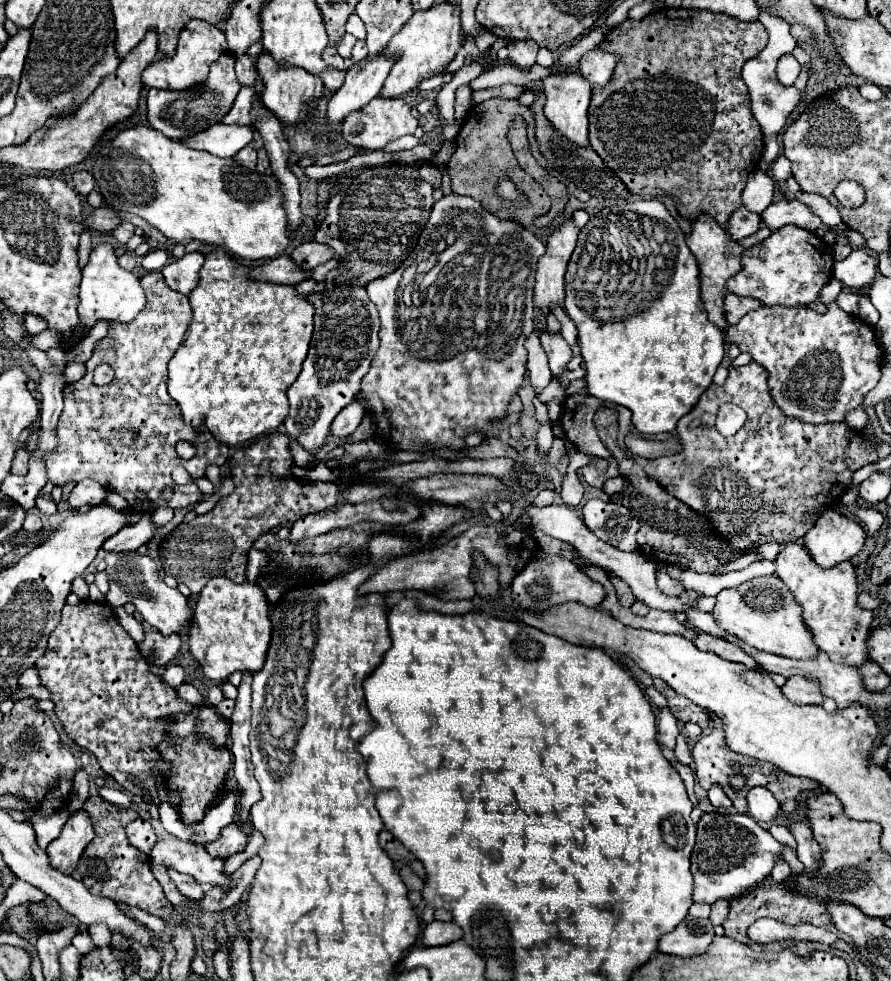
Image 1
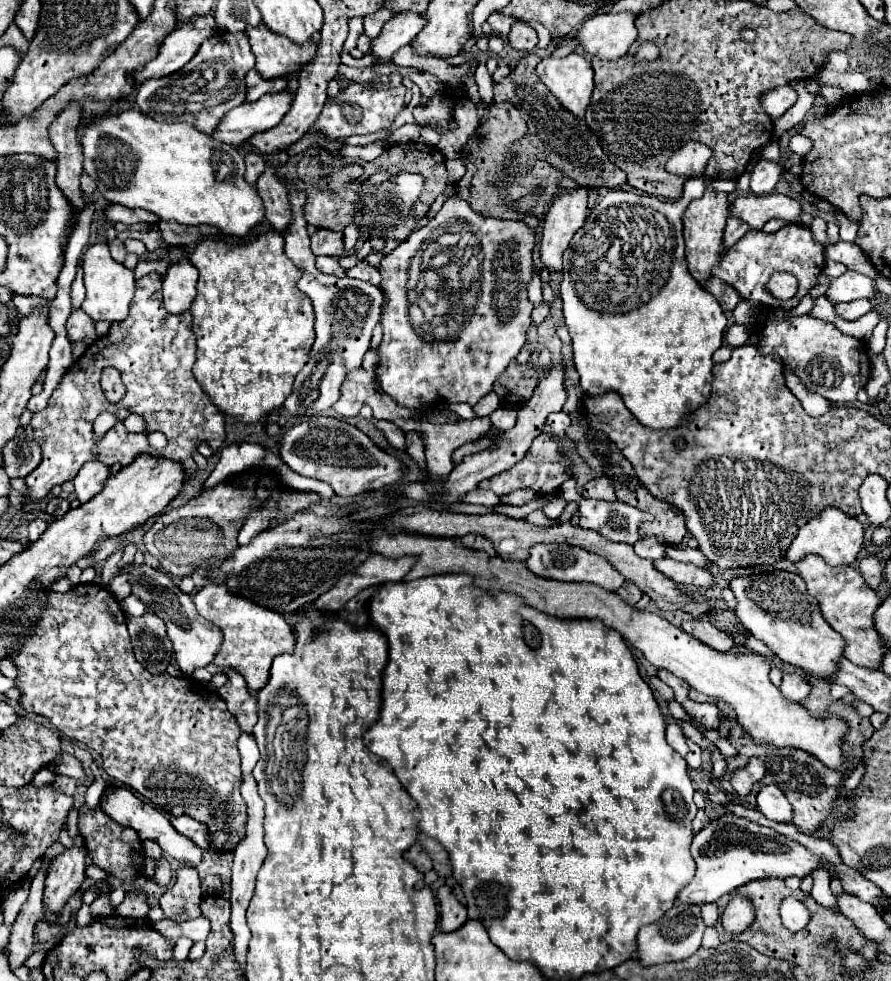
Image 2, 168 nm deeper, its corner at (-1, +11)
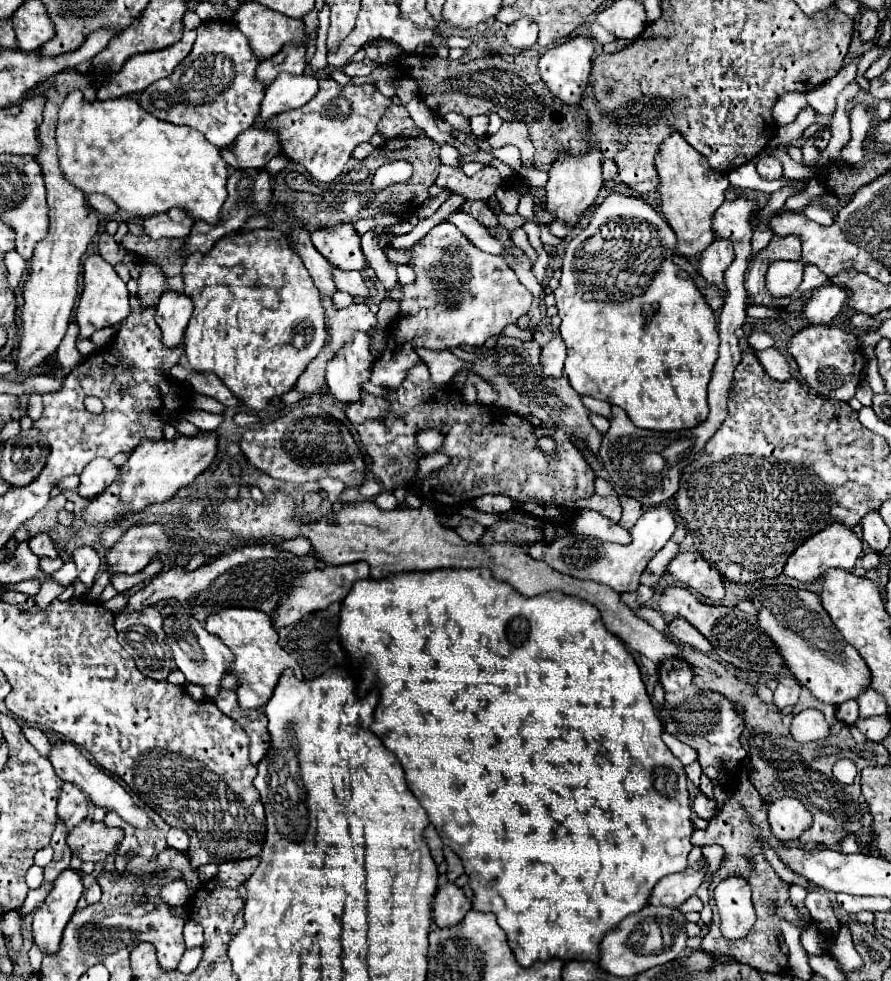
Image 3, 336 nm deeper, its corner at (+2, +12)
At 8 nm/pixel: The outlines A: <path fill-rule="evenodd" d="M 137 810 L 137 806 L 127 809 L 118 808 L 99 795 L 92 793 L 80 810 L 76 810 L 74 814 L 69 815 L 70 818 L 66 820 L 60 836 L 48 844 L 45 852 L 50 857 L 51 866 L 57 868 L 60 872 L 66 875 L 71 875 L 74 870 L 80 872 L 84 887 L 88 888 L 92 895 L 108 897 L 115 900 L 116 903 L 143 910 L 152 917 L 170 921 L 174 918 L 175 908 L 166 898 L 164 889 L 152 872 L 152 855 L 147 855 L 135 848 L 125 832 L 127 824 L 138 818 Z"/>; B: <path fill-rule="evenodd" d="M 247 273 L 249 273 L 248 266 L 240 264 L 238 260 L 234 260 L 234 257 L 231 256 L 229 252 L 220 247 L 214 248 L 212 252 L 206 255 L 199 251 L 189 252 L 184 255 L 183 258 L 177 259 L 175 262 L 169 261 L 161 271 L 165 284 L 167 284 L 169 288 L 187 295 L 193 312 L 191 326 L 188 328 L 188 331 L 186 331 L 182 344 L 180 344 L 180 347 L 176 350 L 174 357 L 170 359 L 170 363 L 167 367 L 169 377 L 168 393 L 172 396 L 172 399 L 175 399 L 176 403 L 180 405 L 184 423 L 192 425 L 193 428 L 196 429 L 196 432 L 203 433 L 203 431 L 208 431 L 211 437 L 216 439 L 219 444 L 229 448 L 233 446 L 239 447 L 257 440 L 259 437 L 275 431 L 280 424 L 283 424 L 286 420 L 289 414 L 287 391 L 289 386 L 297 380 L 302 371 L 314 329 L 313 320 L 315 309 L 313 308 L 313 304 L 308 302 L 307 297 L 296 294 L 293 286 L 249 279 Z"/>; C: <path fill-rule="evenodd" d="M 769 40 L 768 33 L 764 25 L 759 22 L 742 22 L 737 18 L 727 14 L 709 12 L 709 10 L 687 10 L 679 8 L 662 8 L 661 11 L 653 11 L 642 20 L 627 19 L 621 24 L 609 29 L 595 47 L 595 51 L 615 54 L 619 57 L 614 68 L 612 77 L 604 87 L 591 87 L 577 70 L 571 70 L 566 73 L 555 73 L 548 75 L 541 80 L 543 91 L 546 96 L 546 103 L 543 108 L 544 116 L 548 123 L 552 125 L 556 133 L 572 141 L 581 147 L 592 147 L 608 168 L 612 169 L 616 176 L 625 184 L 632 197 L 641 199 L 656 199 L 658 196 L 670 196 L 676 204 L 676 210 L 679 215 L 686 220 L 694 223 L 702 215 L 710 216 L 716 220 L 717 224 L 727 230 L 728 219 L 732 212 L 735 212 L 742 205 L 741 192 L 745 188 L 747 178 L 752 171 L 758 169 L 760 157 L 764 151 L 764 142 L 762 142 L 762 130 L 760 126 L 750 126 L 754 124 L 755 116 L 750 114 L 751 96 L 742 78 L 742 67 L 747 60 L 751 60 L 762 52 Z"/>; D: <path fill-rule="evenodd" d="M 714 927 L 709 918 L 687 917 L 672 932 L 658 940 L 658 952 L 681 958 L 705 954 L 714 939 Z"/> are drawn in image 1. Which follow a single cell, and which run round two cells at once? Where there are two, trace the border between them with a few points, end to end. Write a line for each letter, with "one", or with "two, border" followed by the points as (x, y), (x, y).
A: two, border (83, 807), (91, 820), (94, 834), (79, 856), (76, 869)
B: two, border (205, 255), (203, 263), (199, 268), (197, 284), (189, 292), (189, 295)
C: two, border (593, 87), (588, 107), (588, 140), (591, 146)
D: one

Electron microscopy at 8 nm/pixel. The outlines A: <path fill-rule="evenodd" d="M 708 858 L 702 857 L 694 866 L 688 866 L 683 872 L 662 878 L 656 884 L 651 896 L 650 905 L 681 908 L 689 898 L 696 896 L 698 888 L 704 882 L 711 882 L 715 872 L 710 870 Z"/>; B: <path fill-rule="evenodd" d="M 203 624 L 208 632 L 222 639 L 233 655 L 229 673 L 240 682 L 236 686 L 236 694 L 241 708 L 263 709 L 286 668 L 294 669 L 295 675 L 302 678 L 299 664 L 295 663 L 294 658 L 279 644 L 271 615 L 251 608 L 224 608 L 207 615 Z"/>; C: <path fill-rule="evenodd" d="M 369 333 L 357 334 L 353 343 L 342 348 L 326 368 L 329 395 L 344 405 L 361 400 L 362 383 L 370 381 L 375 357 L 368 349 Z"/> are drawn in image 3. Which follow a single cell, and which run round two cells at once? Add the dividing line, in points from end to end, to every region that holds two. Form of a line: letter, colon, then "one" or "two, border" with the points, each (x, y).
A: one
B: one
C: one

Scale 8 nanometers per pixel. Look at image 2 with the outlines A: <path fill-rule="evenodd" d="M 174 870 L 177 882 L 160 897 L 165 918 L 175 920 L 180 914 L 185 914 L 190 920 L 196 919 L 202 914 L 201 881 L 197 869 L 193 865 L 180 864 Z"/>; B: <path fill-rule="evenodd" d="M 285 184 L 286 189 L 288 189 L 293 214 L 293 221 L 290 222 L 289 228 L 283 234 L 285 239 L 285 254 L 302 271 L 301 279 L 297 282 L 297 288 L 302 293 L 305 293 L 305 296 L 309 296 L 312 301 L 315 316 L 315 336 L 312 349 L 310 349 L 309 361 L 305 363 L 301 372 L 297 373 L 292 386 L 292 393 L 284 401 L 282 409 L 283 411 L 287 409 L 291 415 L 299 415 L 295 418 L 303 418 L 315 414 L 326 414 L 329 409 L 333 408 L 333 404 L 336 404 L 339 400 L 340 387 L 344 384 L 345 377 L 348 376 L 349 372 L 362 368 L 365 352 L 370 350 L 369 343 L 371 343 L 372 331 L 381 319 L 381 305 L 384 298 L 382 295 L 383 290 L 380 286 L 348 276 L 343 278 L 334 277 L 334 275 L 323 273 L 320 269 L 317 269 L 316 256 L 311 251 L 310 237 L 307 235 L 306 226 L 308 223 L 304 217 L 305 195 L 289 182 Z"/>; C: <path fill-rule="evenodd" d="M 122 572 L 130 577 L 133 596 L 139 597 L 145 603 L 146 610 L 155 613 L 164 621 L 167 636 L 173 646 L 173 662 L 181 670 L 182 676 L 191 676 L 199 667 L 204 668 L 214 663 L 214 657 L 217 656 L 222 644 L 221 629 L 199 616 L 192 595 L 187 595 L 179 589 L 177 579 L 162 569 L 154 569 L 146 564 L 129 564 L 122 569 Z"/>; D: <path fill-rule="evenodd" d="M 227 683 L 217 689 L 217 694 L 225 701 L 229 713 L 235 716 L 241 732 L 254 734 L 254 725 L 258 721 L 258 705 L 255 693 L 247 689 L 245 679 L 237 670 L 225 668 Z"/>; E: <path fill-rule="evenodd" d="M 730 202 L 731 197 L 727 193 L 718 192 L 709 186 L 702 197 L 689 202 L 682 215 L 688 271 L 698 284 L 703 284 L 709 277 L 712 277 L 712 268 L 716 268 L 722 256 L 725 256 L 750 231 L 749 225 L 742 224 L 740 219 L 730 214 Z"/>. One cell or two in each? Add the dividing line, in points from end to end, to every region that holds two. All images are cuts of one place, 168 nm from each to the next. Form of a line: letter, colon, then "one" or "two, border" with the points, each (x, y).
A: one
B: one
C: one
D: one
E: two, border (730, 214), (726, 219), (723, 229), (723, 248), (719, 252), (721, 256)

